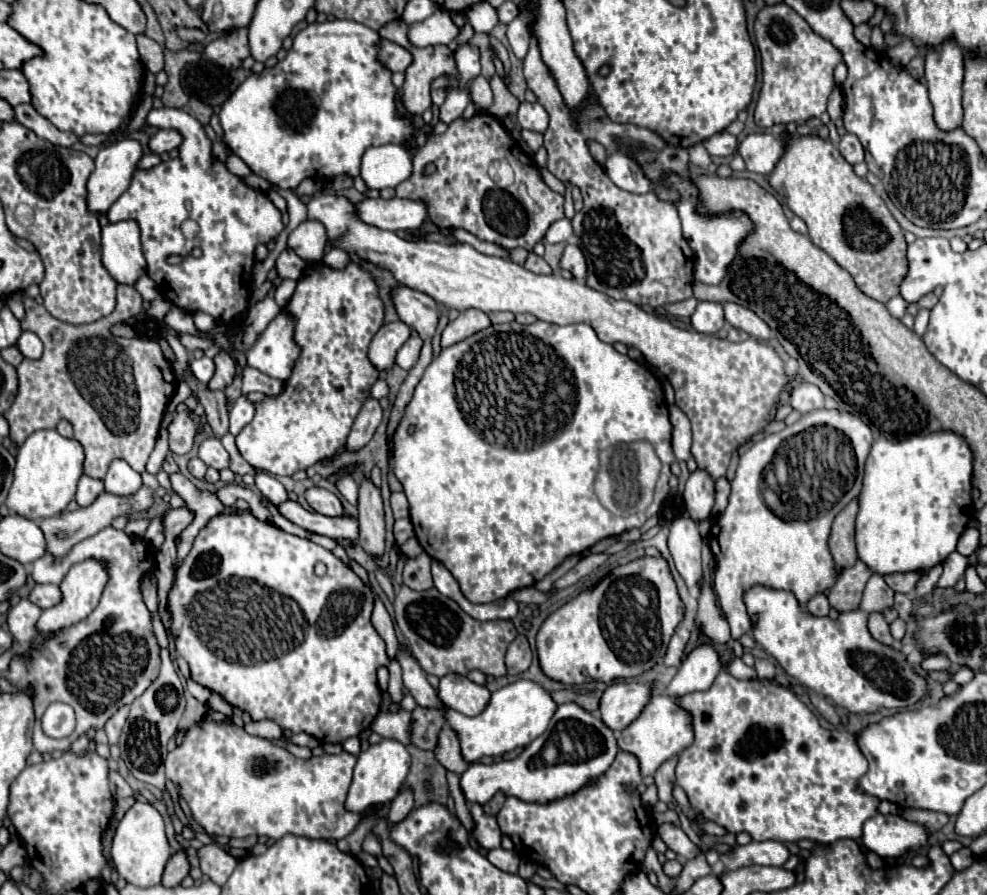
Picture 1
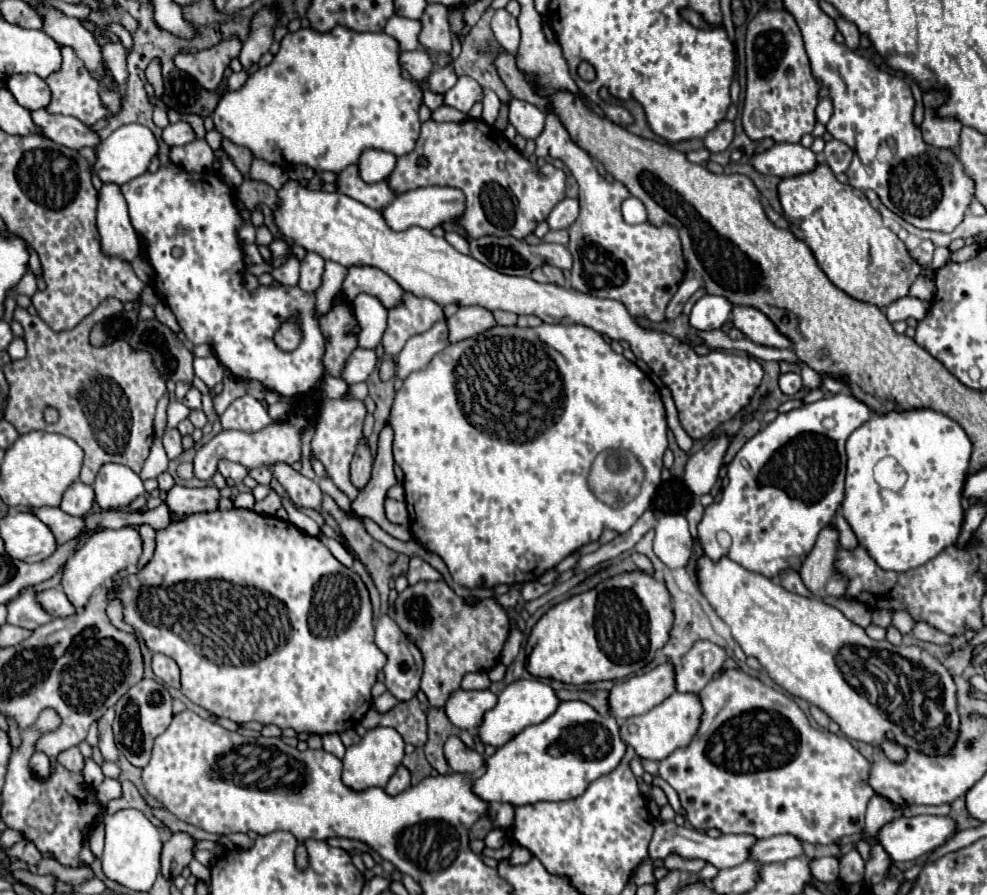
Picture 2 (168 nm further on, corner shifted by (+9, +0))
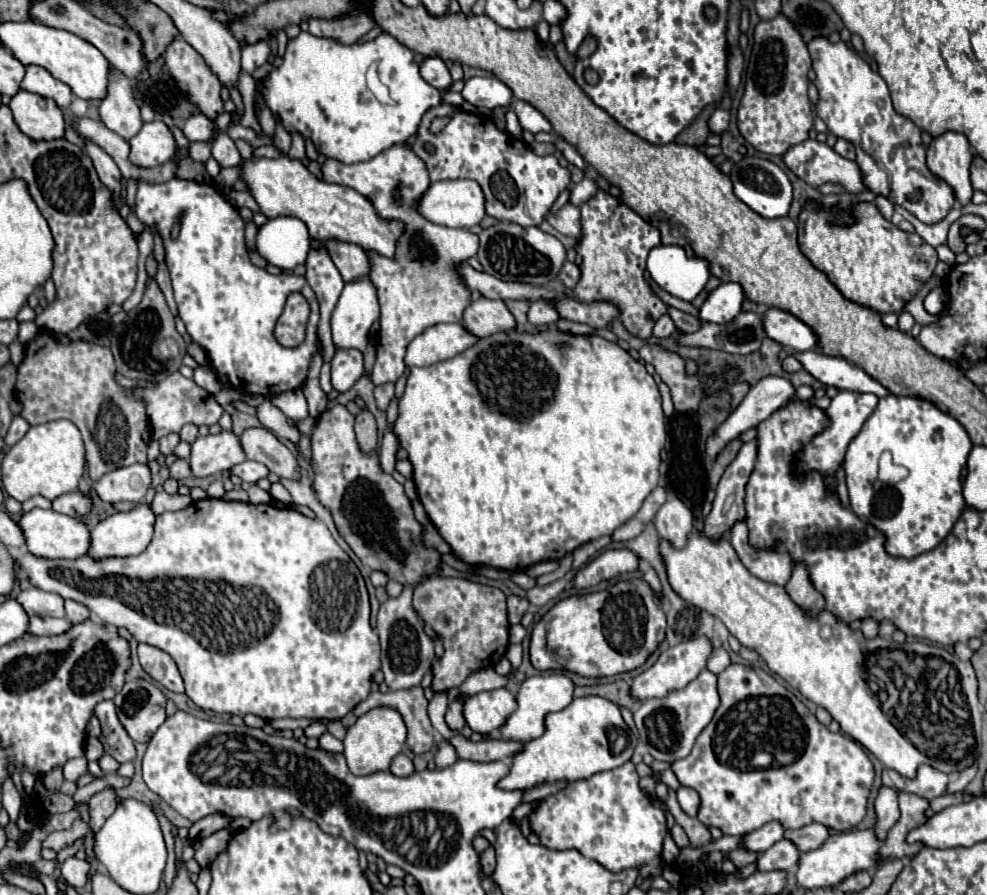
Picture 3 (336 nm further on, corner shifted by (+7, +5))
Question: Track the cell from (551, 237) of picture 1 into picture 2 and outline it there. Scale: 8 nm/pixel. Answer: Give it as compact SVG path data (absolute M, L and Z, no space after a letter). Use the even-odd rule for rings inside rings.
M564 198L548 216L548 224L552 230L562 230L562 228L568 228L576 218L578 218L578 212L580 212L580 204L578 204L578 198Z

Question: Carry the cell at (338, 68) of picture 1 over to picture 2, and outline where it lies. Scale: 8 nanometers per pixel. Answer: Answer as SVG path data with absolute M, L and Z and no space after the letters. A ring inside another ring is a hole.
M336 26L328 34L318 34L312 28L286 34L280 42L280 52L274 62L260 68L248 82L236 90L226 92L212 120L224 138L238 146L252 150L256 158L264 158L276 166L306 164L316 172L342 172L350 164L358 164L364 150L384 150L402 156L414 150L420 134L418 110L422 106L422 86L406 80L400 68L400 44L384 32L354 32Z

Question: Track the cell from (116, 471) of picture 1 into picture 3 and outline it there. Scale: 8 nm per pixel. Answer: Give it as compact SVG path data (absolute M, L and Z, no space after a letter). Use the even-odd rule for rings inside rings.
M130 465L130 467L118 467L106 473L102 479L92 481L92 489L106 503L118 503L118 501L142 503L150 483L152 477L146 465Z

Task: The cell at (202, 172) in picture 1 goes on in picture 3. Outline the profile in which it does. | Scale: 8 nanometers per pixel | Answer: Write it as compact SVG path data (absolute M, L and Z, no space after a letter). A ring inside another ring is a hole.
M172 177L166 183L148 183L148 181L138 183L136 217L144 223L144 227L148 229L154 227L160 233L180 319L184 321L192 341L206 349L210 365L220 377L228 381L226 385L238 393L258 393L264 397L274 397L280 391L302 387L302 383L306 381L312 357L318 351L322 351L322 345L318 339L318 321L320 321L318 299L304 277L298 277L294 273L272 275L250 263L248 249L244 243L244 221L238 215L238 209L212 183L198 183L198 181ZM176 221L180 221L180 233L178 233L178 239L172 239L170 231ZM294 291L302 293L308 299L312 307L312 315L306 329L306 341L300 347L286 349L276 343L272 333L274 333L276 319L284 309L286 297Z

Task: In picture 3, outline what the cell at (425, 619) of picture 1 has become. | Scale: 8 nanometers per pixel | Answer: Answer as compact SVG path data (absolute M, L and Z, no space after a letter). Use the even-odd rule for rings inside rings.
M428 577L414 587L412 607L428 623L444 645L444 655L432 665L432 691L448 693L474 671L494 667L508 647L506 595L488 585L454 577Z

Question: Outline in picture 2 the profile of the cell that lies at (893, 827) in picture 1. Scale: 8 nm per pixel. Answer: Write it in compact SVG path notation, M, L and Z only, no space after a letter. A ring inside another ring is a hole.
M914 816L914 818L898 818L898 820L886 824L878 832L876 842L880 842L886 848L886 852L890 854L890 858L894 862L902 862L902 860L916 860L916 858L944 846L956 832L958 832L958 824L950 816Z

